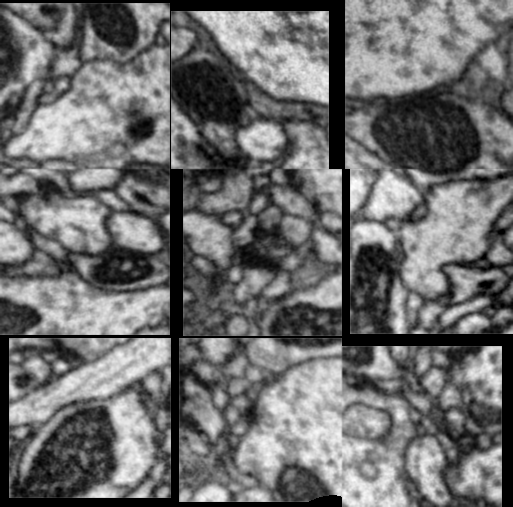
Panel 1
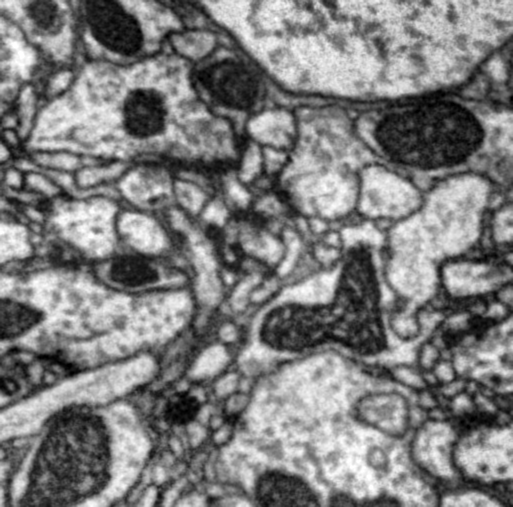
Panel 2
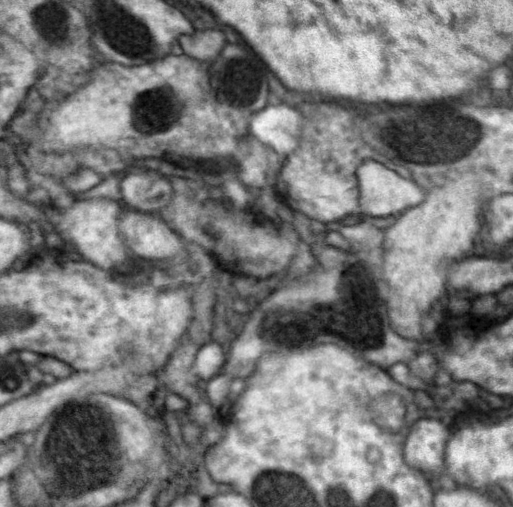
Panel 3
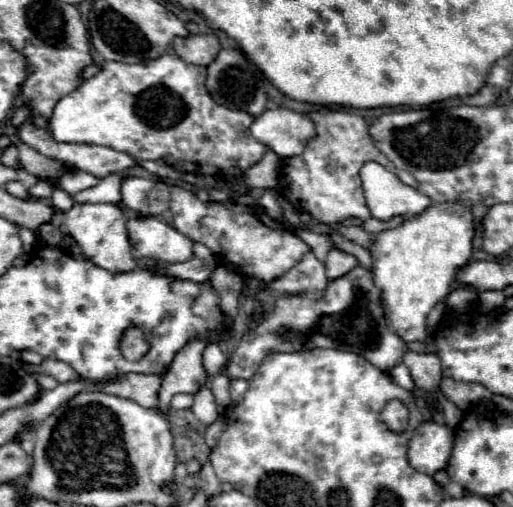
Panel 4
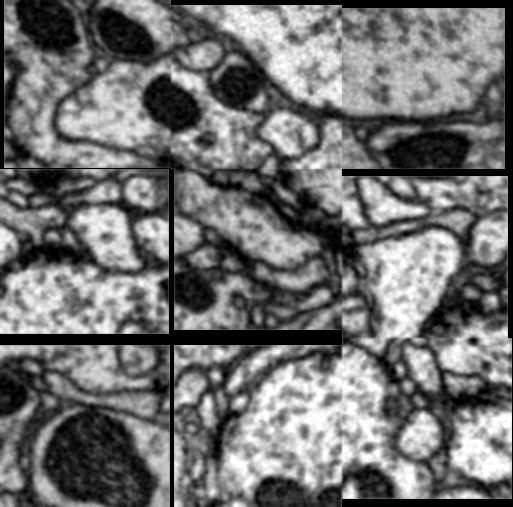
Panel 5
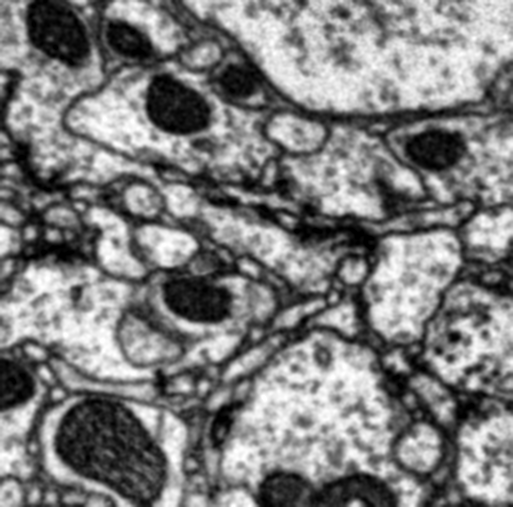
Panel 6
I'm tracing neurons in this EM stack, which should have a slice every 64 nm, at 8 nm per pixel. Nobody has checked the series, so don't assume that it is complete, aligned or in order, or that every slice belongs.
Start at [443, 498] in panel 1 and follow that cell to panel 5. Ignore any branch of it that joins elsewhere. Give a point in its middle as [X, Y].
[420, 437]

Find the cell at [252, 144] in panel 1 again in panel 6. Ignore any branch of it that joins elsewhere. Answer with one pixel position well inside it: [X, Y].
[296, 133]

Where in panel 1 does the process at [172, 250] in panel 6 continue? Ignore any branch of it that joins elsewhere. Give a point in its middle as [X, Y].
[134, 233]

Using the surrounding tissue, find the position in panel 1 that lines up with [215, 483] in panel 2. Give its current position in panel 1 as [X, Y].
[234, 476]

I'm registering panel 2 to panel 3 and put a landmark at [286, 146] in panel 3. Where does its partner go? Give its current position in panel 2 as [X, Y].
[286, 147]

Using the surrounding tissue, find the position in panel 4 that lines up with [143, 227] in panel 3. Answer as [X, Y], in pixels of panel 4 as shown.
[145, 228]

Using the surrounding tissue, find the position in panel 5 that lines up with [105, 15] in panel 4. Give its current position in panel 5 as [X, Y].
[102, 11]

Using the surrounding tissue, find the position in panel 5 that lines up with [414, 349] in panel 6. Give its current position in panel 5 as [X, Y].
[411, 342]

